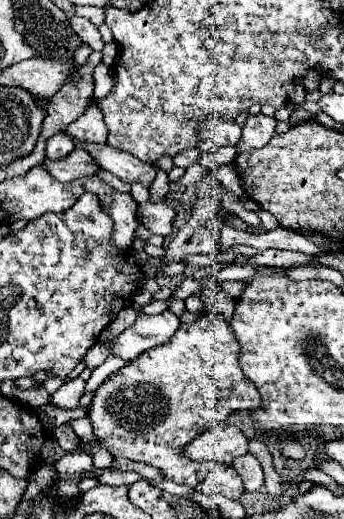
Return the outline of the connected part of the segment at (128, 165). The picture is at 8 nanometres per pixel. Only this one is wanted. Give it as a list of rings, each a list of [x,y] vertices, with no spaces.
[[[85,146],[85,150],[89,150],[95,158],[97,164],[103,170],[109,170],[111,174],[115,174],[117,178],[121,178],[127,184],[139,182],[145,188],[151,188],[153,180],[155,180],[155,166],[141,162],[137,158],[133,158],[131,154],[113,150],[111,146]]]

